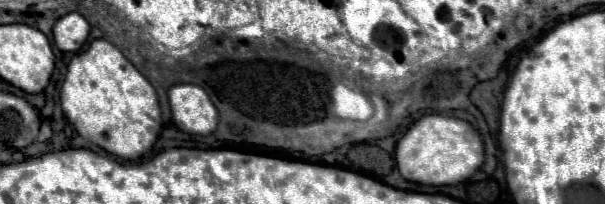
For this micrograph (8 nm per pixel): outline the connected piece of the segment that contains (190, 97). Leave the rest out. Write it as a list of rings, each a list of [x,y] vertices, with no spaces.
[[[176,84],[168,90],[174,124],[188,134],[212,134],[218,124],[218,112],[208,94],[196,84]]]

